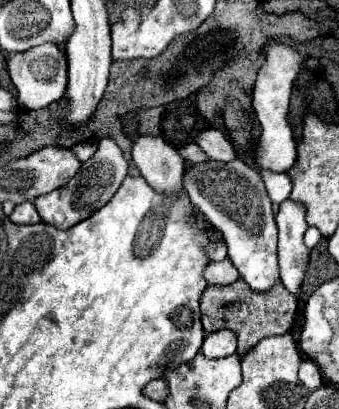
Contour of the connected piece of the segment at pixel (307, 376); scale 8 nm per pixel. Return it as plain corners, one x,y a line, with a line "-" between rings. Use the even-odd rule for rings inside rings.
303,360
301,362
301,368
299,368
299,380
313,392
317,388
323,386
323,376
321,376
321,370
315,362
311,360

